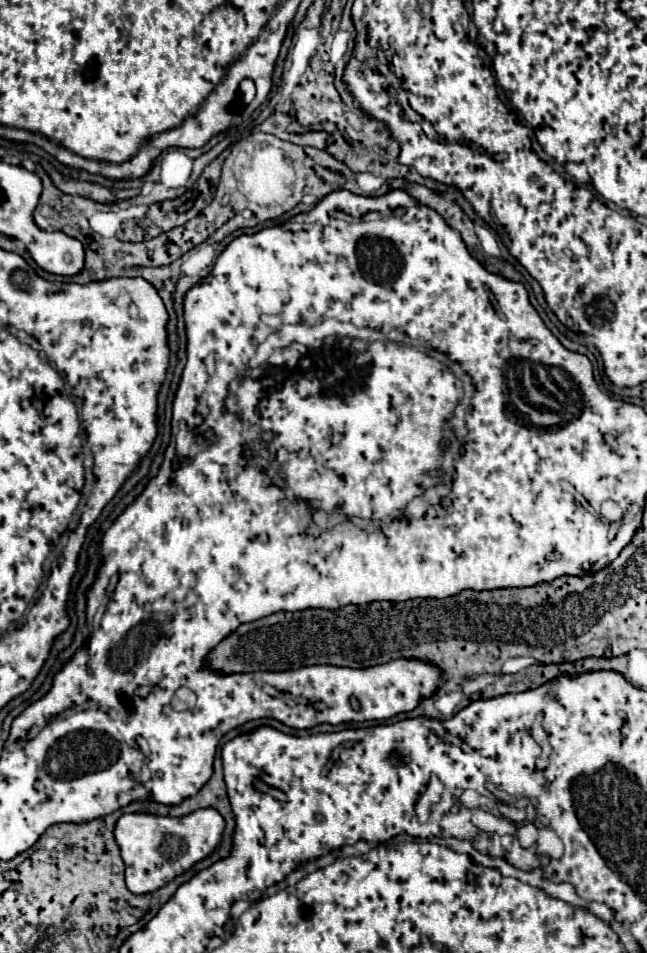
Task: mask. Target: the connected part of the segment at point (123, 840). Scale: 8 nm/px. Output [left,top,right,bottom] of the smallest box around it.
[115,808,225,894]

